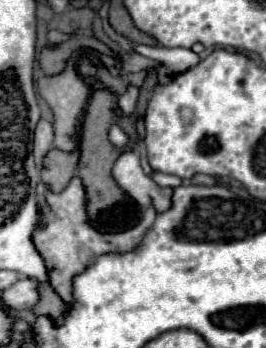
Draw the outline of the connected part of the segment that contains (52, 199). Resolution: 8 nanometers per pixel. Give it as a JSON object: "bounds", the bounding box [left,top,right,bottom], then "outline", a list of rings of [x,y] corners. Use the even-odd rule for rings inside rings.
{"bounds":[33,177,155,303],"outline":[[[73,177],[71,183],[61,193],[47,191],[47,201],[51,205],[51,211],[45,217],[45,227],[41,231],[35,231],[33,245],[45,259],[51,287],[57,291],[57,295],[65,303],[73,303],[73,297],[71,297],[73,279],[79,273],[83,273],[83,269],[87,269],[87,265],[91,265],[91,261],[95,261],[95,257],[101,257],[103,253],[129,253],[131,249],[135,249],[135,245],[139,245],[139,241],[143,241],[145,233],[151,229],[151,225],[155,221],[155,215],[147,215],[147,211],[145,211],[143,219],[133,229],[127,229],[127,231],[115,233],[115,235],[99,233],[95,227],[89,225],[87,211],[85,211],[85,189],[83,189],[83,183],[79,177]]]}

